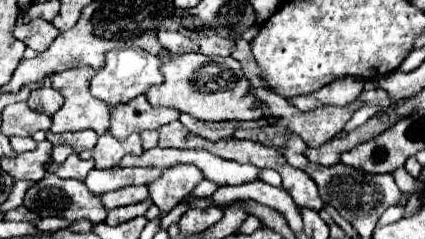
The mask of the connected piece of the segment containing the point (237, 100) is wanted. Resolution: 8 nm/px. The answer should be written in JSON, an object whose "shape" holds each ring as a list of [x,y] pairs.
{"shape":[[[181,54],[165,64],[161,64],[161,74],[165,78],[163,84],[151,86],[145,96],[151,106],[167,106],[179,112],[191,114],[203,122],[221,122],[221,120],[259,120],[263,112],[255,106],[255,98],[247,94],[247,78],[241,72],[239,62],[231,56],[205,56],[205,54]]]}

